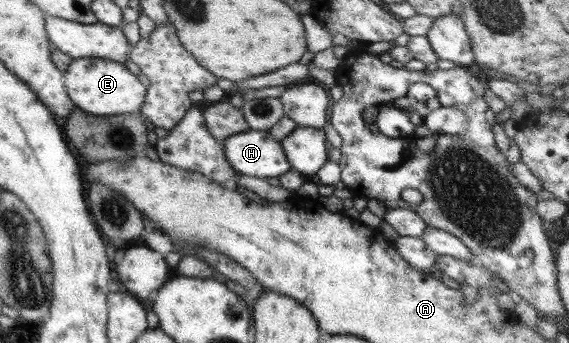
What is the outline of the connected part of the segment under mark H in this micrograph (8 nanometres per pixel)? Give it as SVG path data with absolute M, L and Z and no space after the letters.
M249 129L247 132L240 132L228 136L221 142L223 152L227 162L233 167L235 172L243 176L253 176L253 178L277 178L290 170L280 141L273 140L268 131L254 131Z

